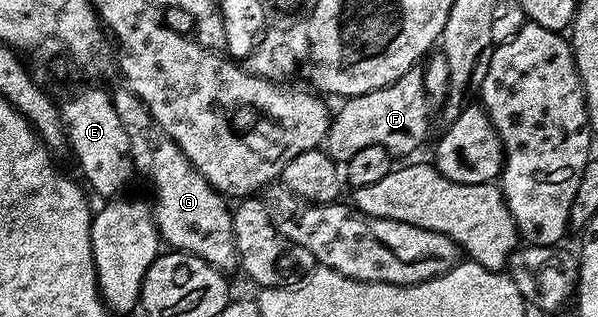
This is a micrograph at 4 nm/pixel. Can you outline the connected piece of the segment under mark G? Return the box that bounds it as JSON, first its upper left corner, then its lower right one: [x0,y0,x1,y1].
[111,87,239,271]

